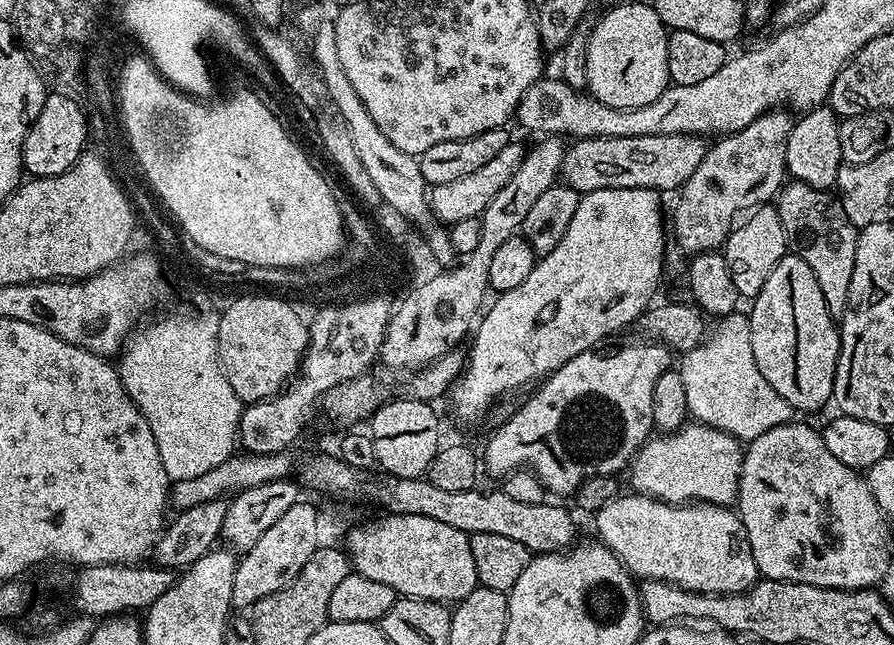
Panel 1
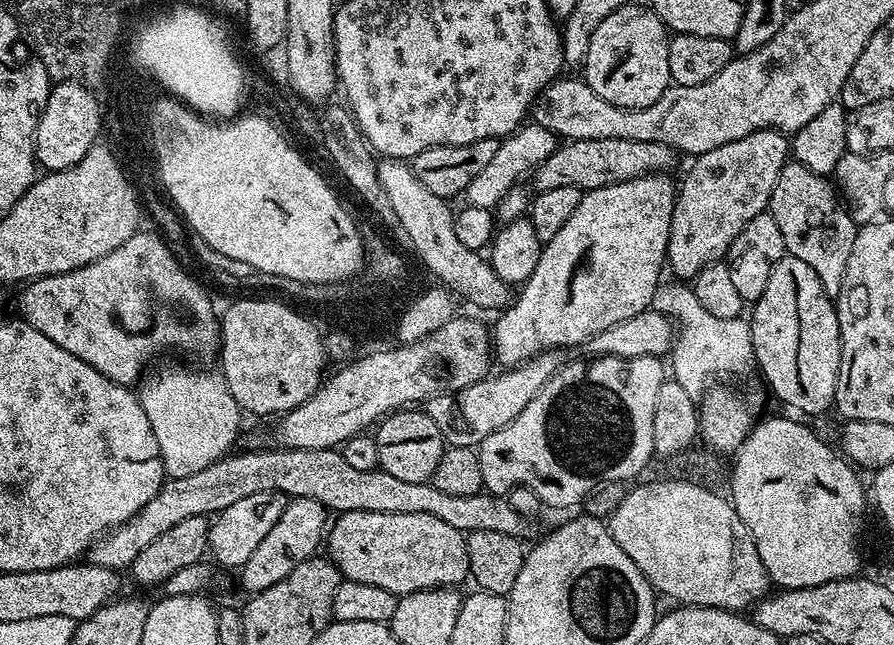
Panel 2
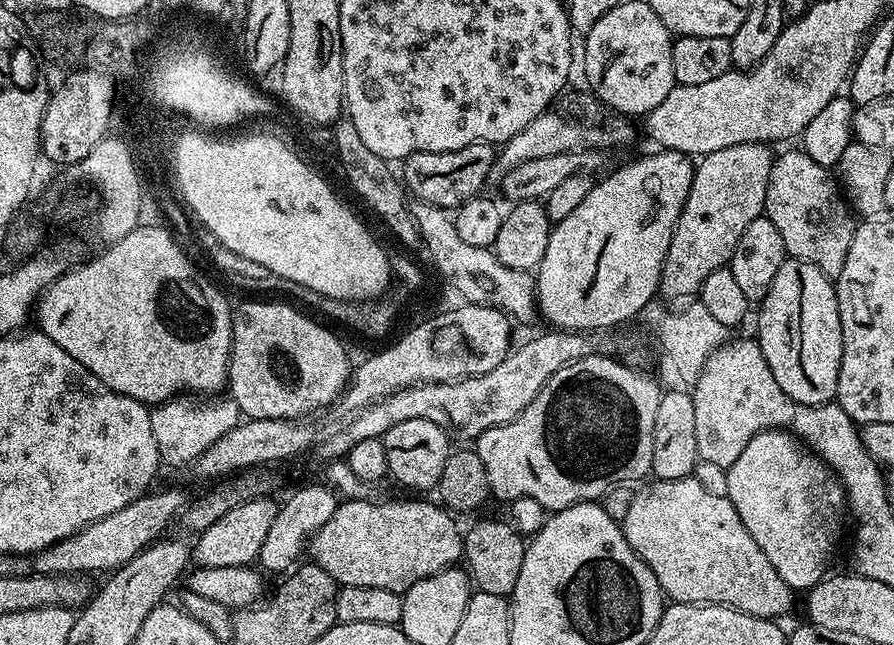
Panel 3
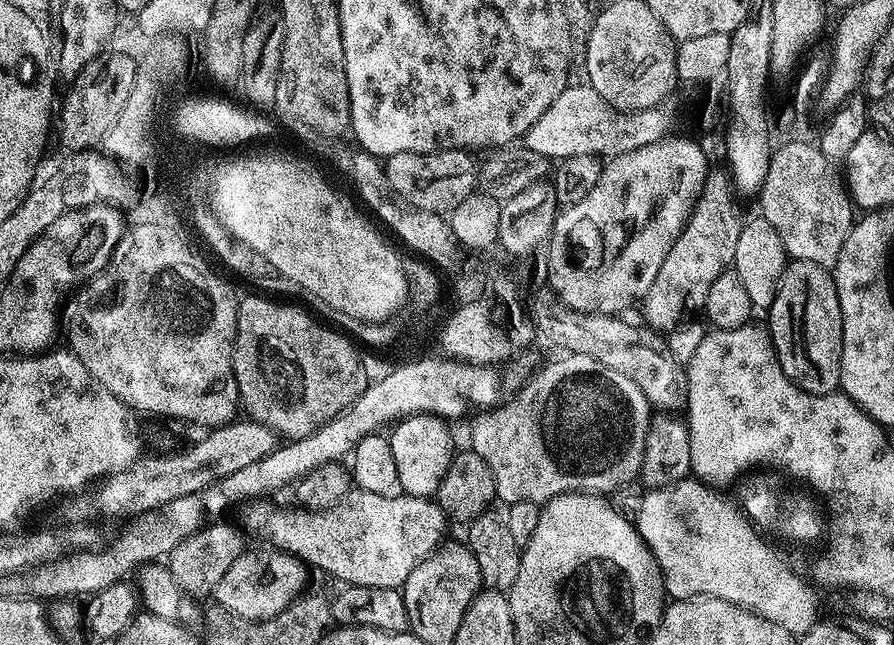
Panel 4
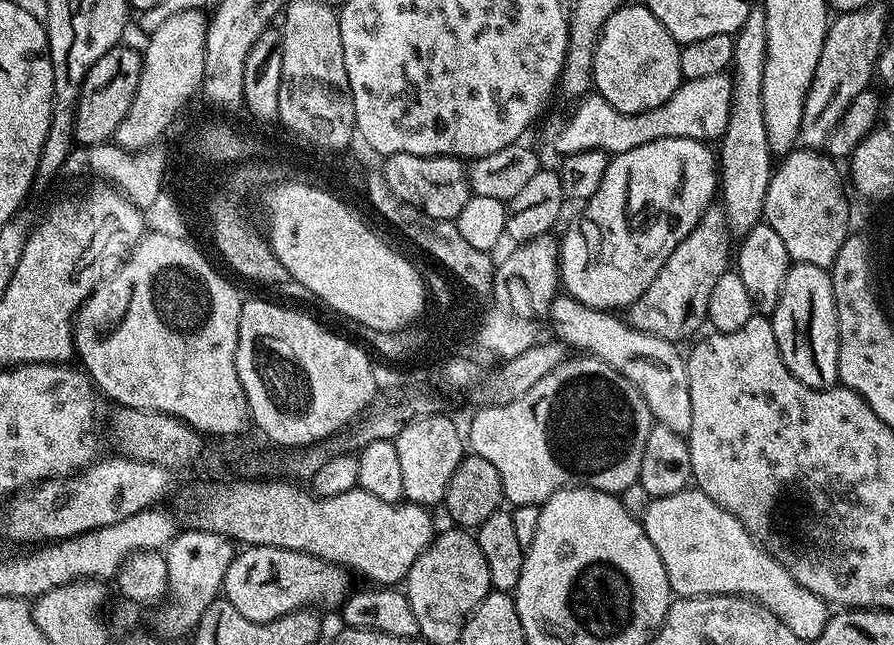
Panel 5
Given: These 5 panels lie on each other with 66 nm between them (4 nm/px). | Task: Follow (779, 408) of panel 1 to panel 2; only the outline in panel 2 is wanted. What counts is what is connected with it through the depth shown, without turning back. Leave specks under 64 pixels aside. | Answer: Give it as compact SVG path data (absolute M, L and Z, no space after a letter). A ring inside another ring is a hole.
M662 282L654 290L654 298L650 307L656 312L662 312L669 318L675 318L680 324L676 343L670 353L670 372L680 385L686 390L686 394L697 398L703 397L709 391L711 382L715 376L740 376L743 372L753 371L754 357L752 354L752 325L747 319L735 316L734 318L714 318L698 302L698 298L692 293L691 287L684 282Z

